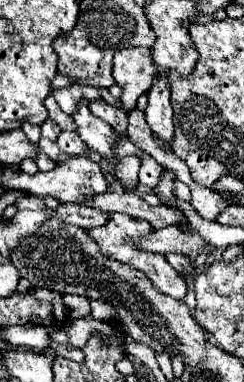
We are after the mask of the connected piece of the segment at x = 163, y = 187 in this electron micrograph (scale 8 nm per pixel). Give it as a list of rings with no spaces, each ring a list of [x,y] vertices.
[[[171,171],[163,173],[161,183],[159,183],[157,189],[155,189],[155,193],[159,195],[159,199],[171,199],[171,197],[175,197],[175,191],[173,191],[173,179],[175,179],[175,175],[173,175]]]

